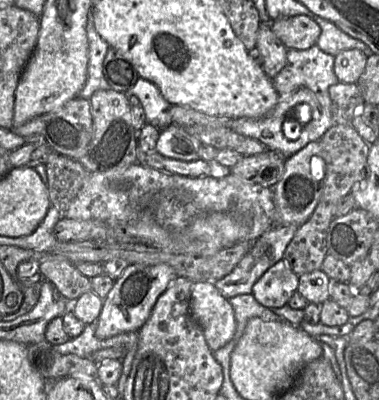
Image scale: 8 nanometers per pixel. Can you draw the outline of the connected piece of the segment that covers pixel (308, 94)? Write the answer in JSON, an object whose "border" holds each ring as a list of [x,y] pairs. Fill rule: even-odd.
{"border":[[[314,45],[305,50],[288,49],[286,65],[273,80],[278,93],[278,101],[274,108],[260,118],[242,117],[231,120],[234,132],[262,142],[268,149],[274,150],[289,158],[308,143],[319,141],[329,128],[335,125],[331,113],[332,101],[328,89],[339,83],[334,72],[335,56],[325,53]],[[308,104],[311,108],[311,119],[301,125],[297,119],[296,107]]]}

